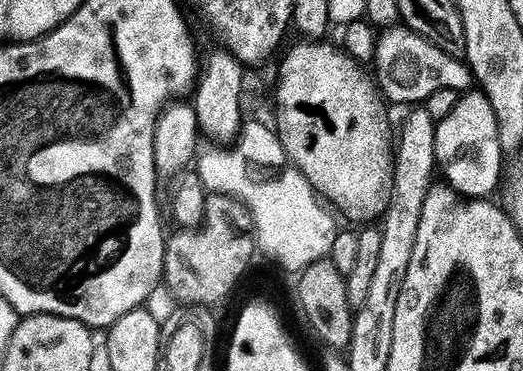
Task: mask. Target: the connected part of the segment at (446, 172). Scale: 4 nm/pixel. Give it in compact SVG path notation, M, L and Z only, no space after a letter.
M467 91L459 102L435 126L435 159L442 171L442 180L452 185L464 197L492 196L491 192L501 185L501 174L505 169L505 157L498 145L497 119L489 99L480 91Z

